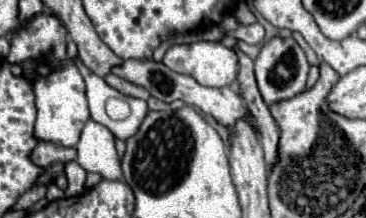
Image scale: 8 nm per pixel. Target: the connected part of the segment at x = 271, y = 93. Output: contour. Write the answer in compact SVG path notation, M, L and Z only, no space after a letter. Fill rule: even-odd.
M279 36L271 38L269 42L263 44L255 60L255 78L265 104L287 100L303 92L307 84L307 74L309 74L309 62L305 58L305 52L293 38L279 38Z

